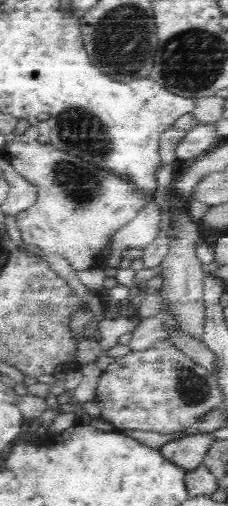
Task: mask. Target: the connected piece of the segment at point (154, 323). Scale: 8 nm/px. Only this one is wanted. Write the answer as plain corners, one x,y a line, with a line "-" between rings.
166,301
165,309
158,315
149,318
142,318
138,325
131,331
132,339
128,343
130,351
144,351
153,347
157,342
166,339
166,326
176,326
173,319
166,314

